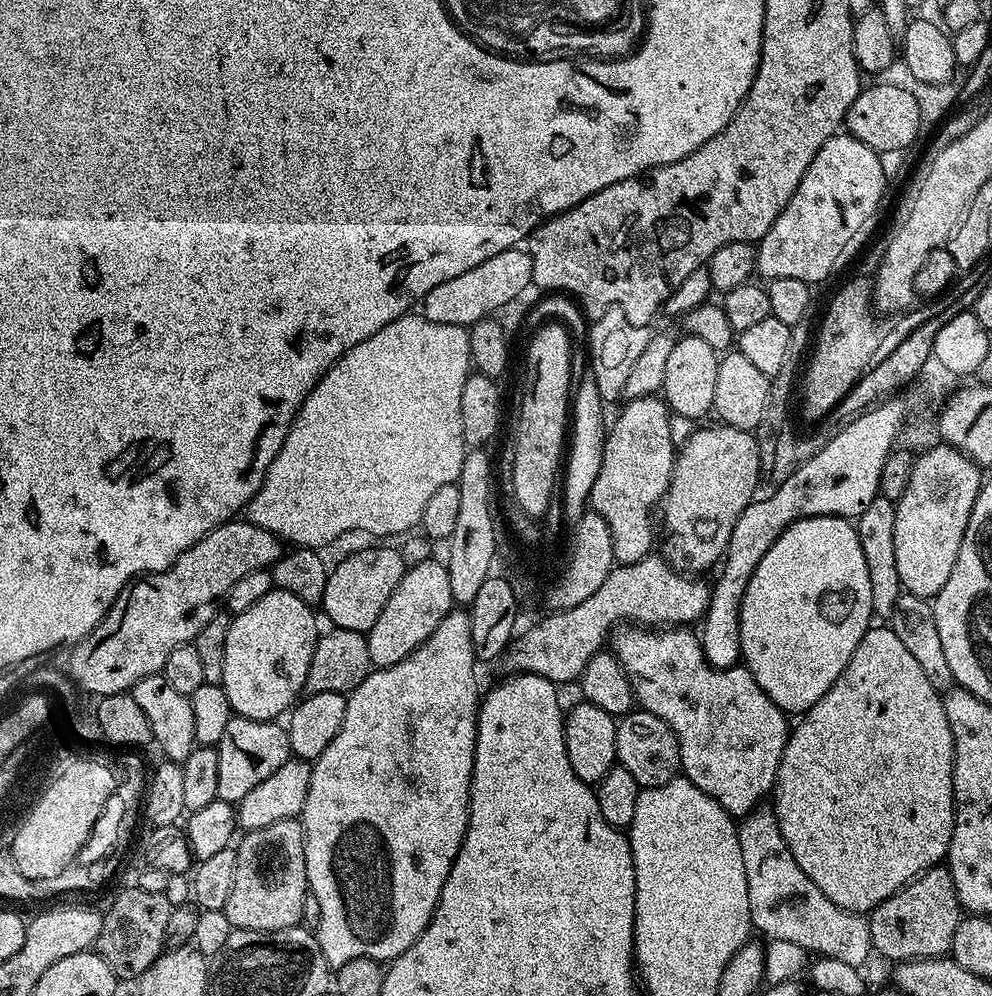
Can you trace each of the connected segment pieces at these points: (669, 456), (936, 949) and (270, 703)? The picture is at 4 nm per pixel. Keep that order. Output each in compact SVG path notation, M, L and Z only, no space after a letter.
M644 396L641 400L629 400L623 405L620 417L611 421L601 454L601 469L594 480L590 495L591 511L599 514L606 522L612 535L612 549L617 565L633 564L644 559L652 548L652 507L661 503L668 491L668 480L672 477L674 445L670 438L670 409L663 399Z
M937 866L920 873L899 892L872 909L868 929L872 946L891 962L923 960L929 956L948 956L954 942L954 930L962 919L960 899L956 897L954 878L947 867Z
M273 590L258 598L258 602L250 606L250 610L235 613L231 617L224 643L222 687L228 699L228 707L236 716L244 716L247 720L275 721L297 703L298 697L304 692L310 658L314 654L318 639L316 616L312 612L315 611L309 604L302 602L302 598L289 592Z

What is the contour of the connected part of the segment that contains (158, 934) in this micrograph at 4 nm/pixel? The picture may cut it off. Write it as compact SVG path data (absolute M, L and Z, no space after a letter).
M129 886L125 892L120 892L113 898L108 912L103 913L102 930L94 948L116 977L140 977L160 957L160 953L165 951L167 923L174 909L173 902L168 901L166 897L164 892L147 892Z

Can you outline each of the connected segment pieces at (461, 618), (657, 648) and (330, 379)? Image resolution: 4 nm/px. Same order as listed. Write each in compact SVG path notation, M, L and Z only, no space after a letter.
M453 610L442 618L430 638L414 649L402 662L369 672L368 677L347 697L346 718L342 722L340 732L311 765L312 777L309 780L309 792L306 794L302 813L304 869L308 875L308 891L318 900L321 910L320 924L314 928L314 940L320 955L333 969L363 956L384 962L402 955L423 934L432 920L432 915L436 913L440 891L448 880L452 863L460 852L460 843L463 842L468 829L468 795L472 785L472 756L476 752L478 719L476 664L478 665L478 657L476 649L472 647L472 617L467 611Z
M624 626L611 637L610 648L624 671L631 674L631 688L639 707L645 712L652 712L670 730L676 735L676 741L680 743L680 767L683 775L692 780L694 786L700 787L708 796L716 799L725 811L733 818L743 818L757 807L756 804L764 795L773 791L776 782L776 771L780 765L780 759L784 753L784 743L788 740L790 724L787 724L785 713L780 709L772 699L765 694L754 682L752 675L748 673L747 668L737 666L734 668L714 668L709 664L708 659L704 656L704 648L700 645L699 635L684 626L672 626L664 631L649 630L644 626Z
M405 314L399 316L394 322L390 322L386 326L382 326L382 330L378 330L378 334L374 334L370 338L366 338L362 342L358 342L358 346L354 346L344 354L344 357L337 360L331 368L325 372L324 376L312 387L312 392L305 398L304 405L296 413L296 418L292 422L292 429L288 432L288 437L284 439L282 450L278 450L278 454L274 458L274 462L268 467L268 472L264 475L264 481L259 490L256 491L256 497L248 503L246 516L251 523L258 525L260 528L265 528L268 532L273 532L275 536L280 537L281 541L287 542L292 546L301 548L314 548L317 550L323 549L323 544L332 544L339 536L344 536L347 532L369 532L372 536L396 536L399 532L411 533L417 527L422 518L422 510L426 510L426 502L430 502L430 497L433 496L434 490L442 490L442 486L447 484L455 484L460 479L460 471L462 470L462 462L466 455L466 445L464 442L464 427L462 426L462 414L460 407L462 406L462 390L464 384L468 381L470 375L470 365L472 363L472 355L470 354L470 342L468 341L469 329L462 324L439 324L438 322L430 322L423 314Z

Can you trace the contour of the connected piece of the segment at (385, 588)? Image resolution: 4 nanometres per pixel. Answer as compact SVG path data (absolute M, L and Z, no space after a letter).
M395 547L364 548L361 552L352 552L337 568L329 571L322 609L335 627L367 634L374 622L378 622L382 606L390 602L390 594L394 594L398 582L402 582L405 571L404 560Z

